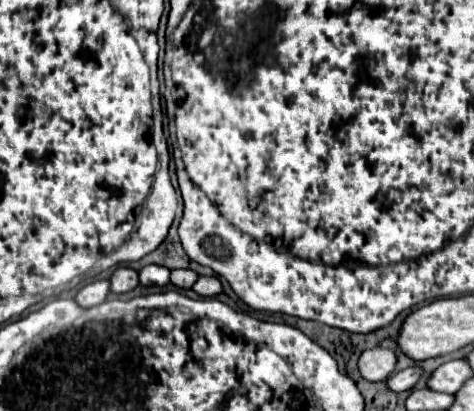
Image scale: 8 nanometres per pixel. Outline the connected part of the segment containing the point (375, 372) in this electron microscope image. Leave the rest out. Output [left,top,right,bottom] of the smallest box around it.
[358,347,398,381]

